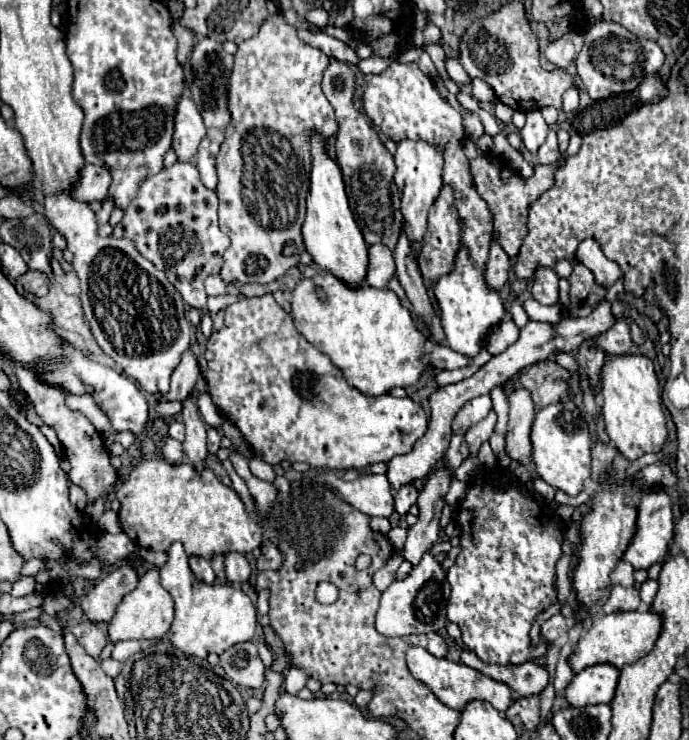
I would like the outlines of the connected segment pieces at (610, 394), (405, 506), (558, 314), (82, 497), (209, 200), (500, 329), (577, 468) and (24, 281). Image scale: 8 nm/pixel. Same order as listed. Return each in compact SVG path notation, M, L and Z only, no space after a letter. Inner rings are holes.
M612 356L610 362L602 368L600 374L604 406L602 416L606 422L606 432L616 444L616 450L628 460L634 462L648 452L660 452L666 444L666 416L662 412L660 384L654 372L652 360L646 356Z
M412 484L402 486L402 488L396 490L396 494L394 494L396 512L398 512L398 514L408 514L410 506L416 504L416 500L418 500L418 492L416 492L416 488L414 488Z
M528 298L522 306L528 312L530 320L536 320L536 322L556 324L556 322L560 322L564 318L564 308L560 304L556 304L556 306L544 306L544 304L536 302L534 298Z
M70 484L70 502L72 502L78 510L84 510L84 506L86 506L86 494L84 494L84 490L82 490L80 486L76 486L76 484Z
M176 162L170 168L162 168L158 174L152 174L144 178L140 184L140 190L134 198L134 202L128 206L124 218L120 224L114 226L116 238L132 238L138 252L148 258L156 268L166 270L168 280L176 286L176 290L182 294L182 298L192 308L206 308L206 292L204 292L204 280L210 274L218 274L222 268L222 254L228 248L228 236L218 228L218 196L214 190L208 190L200 182L200 174L192 162Z
M506 318L502 320L500 324L496 324L492 328L492 332L488 334L486 338L486 350L496 356L500 352L504 352L510 344L514 344L518 340L518 334L520 334L520 328L514 324L514 320Z
M556 402L536 412L532 432L532 460L536 474L556 490L576 496L586 478L590 478L590 432L584 426L574 402Z
M28 270L26 274L20 276L20 284L28 292L32 292L36 296L46 296L48 290L50 290L50 276L48 274L40 274L36 270Z

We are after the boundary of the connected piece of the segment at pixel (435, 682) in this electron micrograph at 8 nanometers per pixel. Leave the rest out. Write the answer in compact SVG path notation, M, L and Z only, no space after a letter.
M412 646L406 654L406 662L408 662L408 668L412 672L412 676L420 682L424 682L432 692L434 696L444 702L446 706L450 706L452 710L460 712L464 710L464 706L468 706L468 702L472 700L484 700L484 702L490 702L496 710L500 712L506 712L506 708L510 706L512 698L510 698L510 688L502 682L496 682L464 664L456 664L456 662L450 662L446 658L436 658L432 656L428 650L420 648L420 646Z

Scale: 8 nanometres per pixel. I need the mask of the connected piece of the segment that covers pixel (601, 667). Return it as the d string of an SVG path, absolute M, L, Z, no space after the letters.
M596 664L578 672L568 688L564 698L574 708L584 708L592 704L610 704L614 698L618 682L618 668L610 664Z

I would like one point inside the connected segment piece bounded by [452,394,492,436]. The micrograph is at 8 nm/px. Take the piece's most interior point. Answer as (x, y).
(471, 413)

